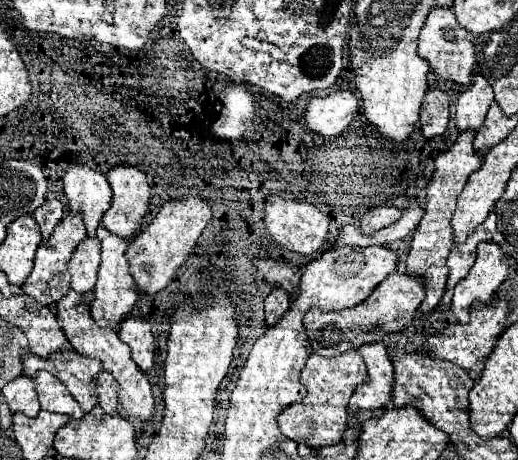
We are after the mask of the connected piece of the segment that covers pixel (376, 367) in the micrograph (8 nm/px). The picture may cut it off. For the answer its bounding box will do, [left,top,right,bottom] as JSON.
[349,342,393,422]

